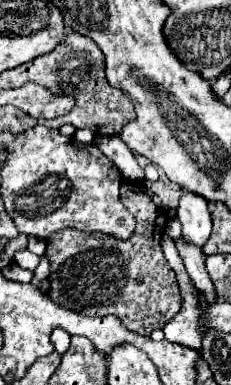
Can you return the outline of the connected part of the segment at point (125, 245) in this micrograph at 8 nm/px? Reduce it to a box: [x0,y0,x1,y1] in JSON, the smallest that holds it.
[46,181,182,335]

